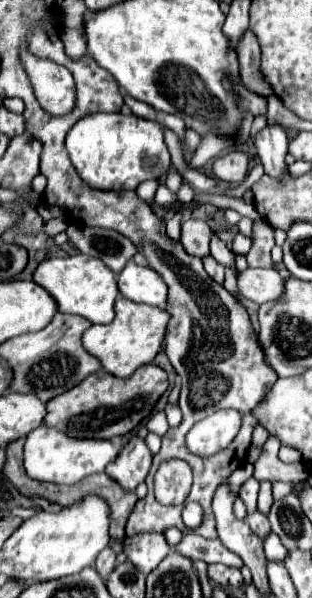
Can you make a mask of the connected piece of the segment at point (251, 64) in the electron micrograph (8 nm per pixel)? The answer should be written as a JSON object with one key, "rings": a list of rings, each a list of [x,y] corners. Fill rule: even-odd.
{"rings":[[[247,29],[243,33],[243,39],[237,43],[237,55],[239,55],[241,77],[243,77],[245,85],[255,93],[269,93],[267,85],[261,81],[261,73],[259,73],[261,49],[259,49],[259,43],[251,29]]]}

